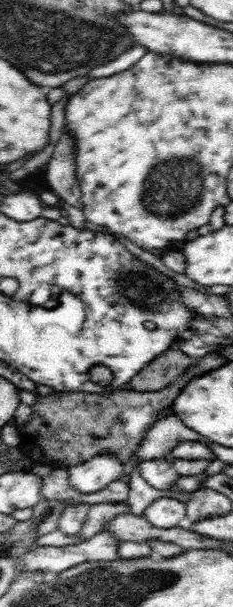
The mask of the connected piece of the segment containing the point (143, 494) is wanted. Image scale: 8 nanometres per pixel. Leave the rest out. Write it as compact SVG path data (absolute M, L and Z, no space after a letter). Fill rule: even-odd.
M138 451L133 453L128 460L126 470L128 470L130 483L130 498L128 503L132 505L132 514L140 515L148 508L149 504L156 502L158 498L171 497L186 504L192 497L193 493L170 492L170 490L160 490L148 484L146 479L142 478L139 471L139 454Z

